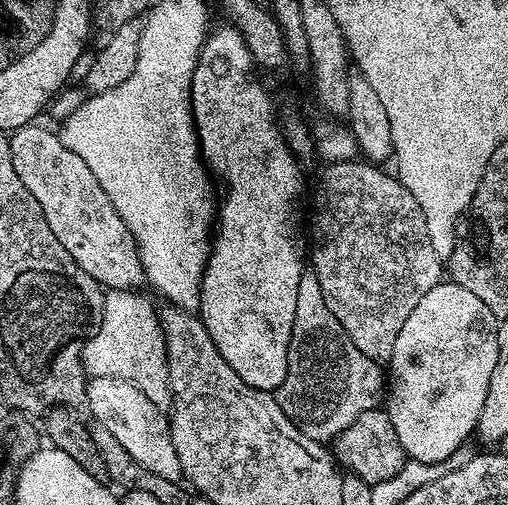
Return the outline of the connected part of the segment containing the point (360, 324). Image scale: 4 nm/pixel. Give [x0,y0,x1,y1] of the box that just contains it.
[309,161,444,360]

